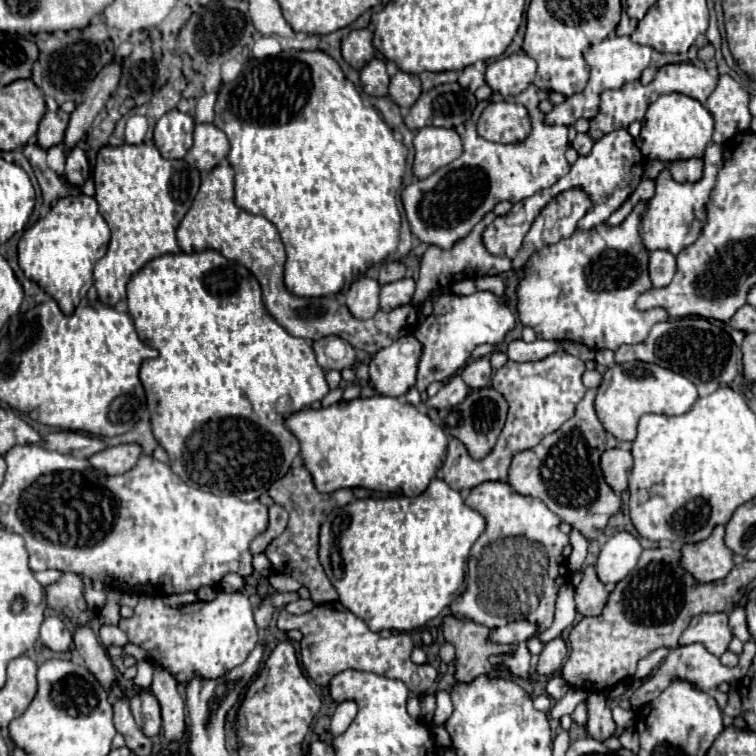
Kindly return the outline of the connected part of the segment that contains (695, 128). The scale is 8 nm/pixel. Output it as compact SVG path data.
M662 94L656 102L650 104L642 132L638 136L638 148L642 148L642 154L650 160L662 160L662 162L674 162L674 160L686 160L690 156L704 156L706 146L712 142L714 132L714 118L712 114L694 98L684 94Z

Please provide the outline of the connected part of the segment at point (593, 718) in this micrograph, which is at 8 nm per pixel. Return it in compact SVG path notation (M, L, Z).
M592 692L586 698L586 706L588 706L588 724L586 724L588 734L596 740L606 740L608 736L612 736L616 732L616 724L612 720L606 696L602 692Z

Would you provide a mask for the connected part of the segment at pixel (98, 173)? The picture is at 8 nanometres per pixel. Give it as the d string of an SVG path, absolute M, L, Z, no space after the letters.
M122 144L118 148L104 146L98 152L96 168L94 168L94 184L96 184L96 202L104 220L112 230L112 238L108 244L108 252L98 260L94 268L94 286L98 290L98 298L106 306L116 306L120 300L126 298L126 284L134 274L138 274L150 260L164 256L164 254L178 254L178 240L176 228L190 210L198 188L200 188L200 174L196 168L188 166L184 160L164 160L156 146L152 144Z

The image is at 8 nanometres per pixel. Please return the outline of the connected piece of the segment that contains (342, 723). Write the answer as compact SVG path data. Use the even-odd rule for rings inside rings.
M345 701L339 704L332 715L332 724L330 724L330 732L332 734L342 734L356 717L358 707L353 701Z

